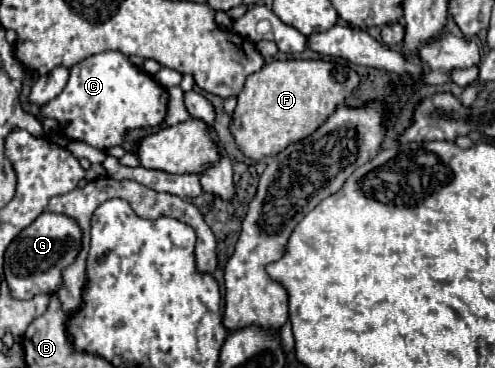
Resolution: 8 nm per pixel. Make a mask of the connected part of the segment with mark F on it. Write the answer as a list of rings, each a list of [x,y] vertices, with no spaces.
[[[271,61],[261,71],[247,77],[243,91],[237,95],[237,107],[231,115],[231,135],[239,151],[259,161],[283,151],[287,145],[305,139],[351,95],[359,75],[347,65],[331,61]]]

